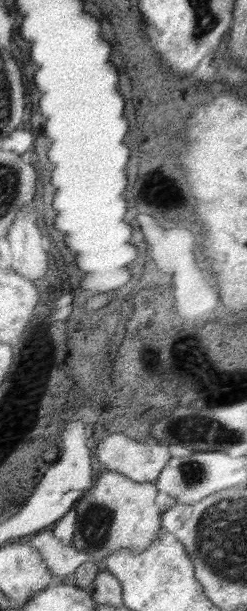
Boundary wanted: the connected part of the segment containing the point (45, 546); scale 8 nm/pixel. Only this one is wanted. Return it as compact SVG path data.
M41 531L37 535L33 533L29 543L39 551L56 582L69 581L82 563L91 560L89 555L77 551L72 544L61 545L61 541L49 531Z

